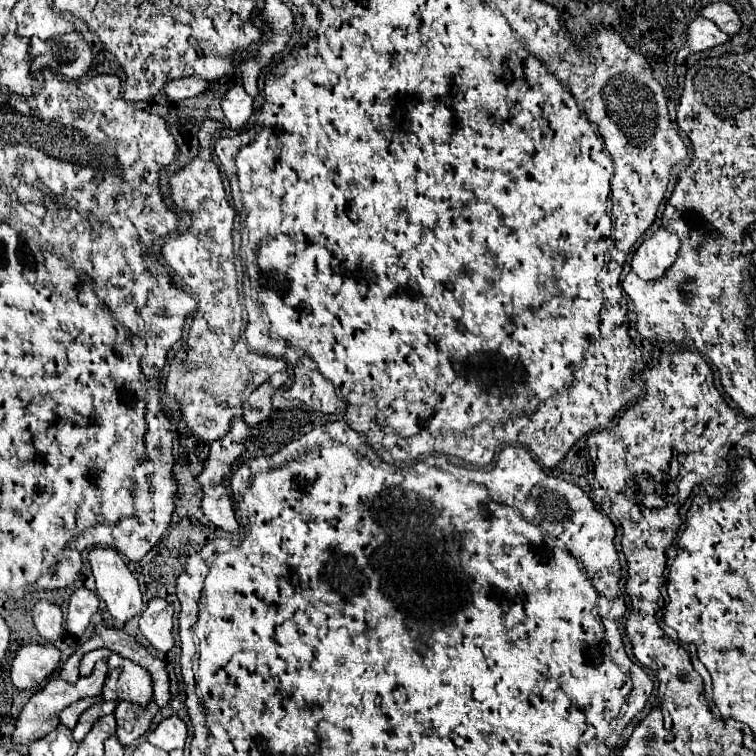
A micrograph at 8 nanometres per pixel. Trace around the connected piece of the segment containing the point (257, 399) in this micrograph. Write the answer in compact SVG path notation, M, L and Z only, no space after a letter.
M263 383L243 403L243 419L249 427L259 425L263 419L269 417L269 413L271 413L271 395L273 393L275 393L275 389L269 383Z

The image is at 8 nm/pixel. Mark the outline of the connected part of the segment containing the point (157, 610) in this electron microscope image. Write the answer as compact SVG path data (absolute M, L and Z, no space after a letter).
M153 597L147 603L147 609L139 619L139 627L157 651L169 653L173 649L173 605L165 599Z

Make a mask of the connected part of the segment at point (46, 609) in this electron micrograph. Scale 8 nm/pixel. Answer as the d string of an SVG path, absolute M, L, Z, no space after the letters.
M41 599L41 601L35 603L33 621L35 621L35 627L37 627L39 635L45 637L49 643L53 643L63 631L63 613L51 601Z

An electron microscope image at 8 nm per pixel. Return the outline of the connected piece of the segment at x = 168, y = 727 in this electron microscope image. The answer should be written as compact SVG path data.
M167 717L149 733L147 741L163 751L173 751L173 749L181 749L185 745L187 735L189 735L189 731L187 731L187 725L183 719Z

